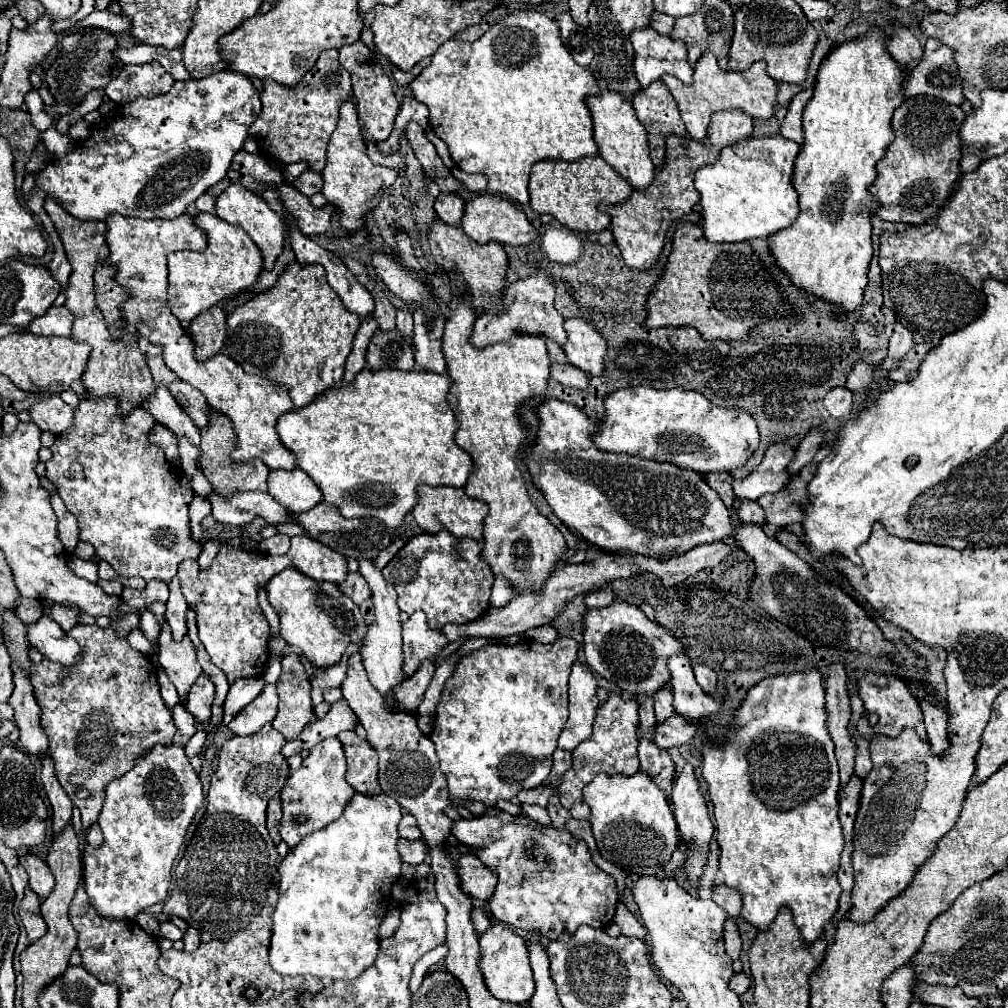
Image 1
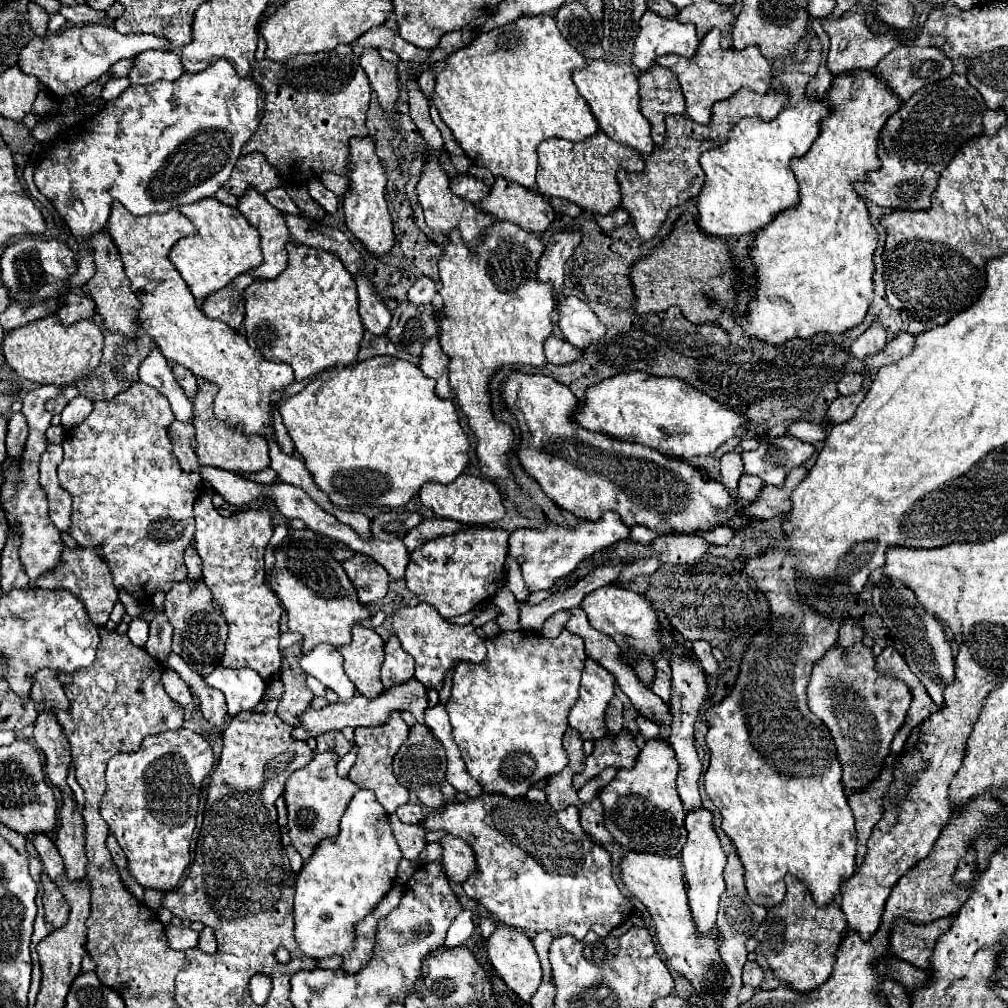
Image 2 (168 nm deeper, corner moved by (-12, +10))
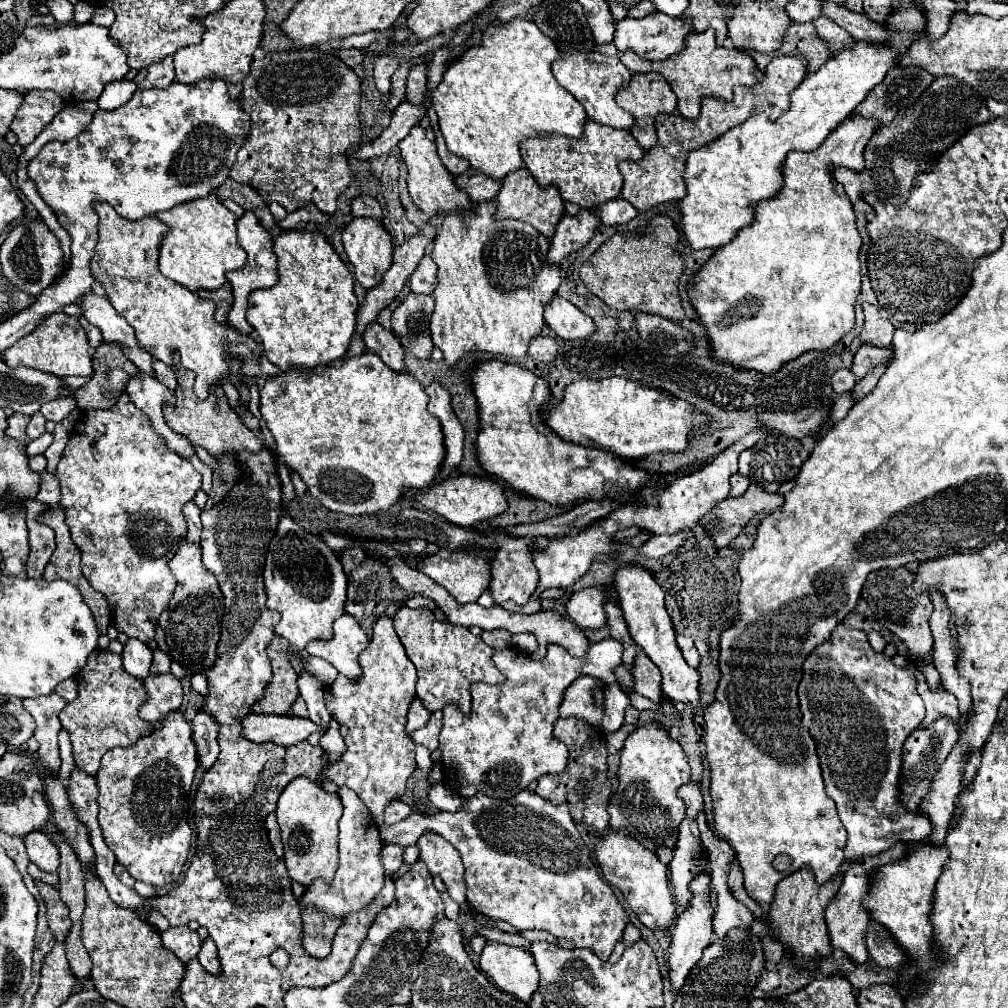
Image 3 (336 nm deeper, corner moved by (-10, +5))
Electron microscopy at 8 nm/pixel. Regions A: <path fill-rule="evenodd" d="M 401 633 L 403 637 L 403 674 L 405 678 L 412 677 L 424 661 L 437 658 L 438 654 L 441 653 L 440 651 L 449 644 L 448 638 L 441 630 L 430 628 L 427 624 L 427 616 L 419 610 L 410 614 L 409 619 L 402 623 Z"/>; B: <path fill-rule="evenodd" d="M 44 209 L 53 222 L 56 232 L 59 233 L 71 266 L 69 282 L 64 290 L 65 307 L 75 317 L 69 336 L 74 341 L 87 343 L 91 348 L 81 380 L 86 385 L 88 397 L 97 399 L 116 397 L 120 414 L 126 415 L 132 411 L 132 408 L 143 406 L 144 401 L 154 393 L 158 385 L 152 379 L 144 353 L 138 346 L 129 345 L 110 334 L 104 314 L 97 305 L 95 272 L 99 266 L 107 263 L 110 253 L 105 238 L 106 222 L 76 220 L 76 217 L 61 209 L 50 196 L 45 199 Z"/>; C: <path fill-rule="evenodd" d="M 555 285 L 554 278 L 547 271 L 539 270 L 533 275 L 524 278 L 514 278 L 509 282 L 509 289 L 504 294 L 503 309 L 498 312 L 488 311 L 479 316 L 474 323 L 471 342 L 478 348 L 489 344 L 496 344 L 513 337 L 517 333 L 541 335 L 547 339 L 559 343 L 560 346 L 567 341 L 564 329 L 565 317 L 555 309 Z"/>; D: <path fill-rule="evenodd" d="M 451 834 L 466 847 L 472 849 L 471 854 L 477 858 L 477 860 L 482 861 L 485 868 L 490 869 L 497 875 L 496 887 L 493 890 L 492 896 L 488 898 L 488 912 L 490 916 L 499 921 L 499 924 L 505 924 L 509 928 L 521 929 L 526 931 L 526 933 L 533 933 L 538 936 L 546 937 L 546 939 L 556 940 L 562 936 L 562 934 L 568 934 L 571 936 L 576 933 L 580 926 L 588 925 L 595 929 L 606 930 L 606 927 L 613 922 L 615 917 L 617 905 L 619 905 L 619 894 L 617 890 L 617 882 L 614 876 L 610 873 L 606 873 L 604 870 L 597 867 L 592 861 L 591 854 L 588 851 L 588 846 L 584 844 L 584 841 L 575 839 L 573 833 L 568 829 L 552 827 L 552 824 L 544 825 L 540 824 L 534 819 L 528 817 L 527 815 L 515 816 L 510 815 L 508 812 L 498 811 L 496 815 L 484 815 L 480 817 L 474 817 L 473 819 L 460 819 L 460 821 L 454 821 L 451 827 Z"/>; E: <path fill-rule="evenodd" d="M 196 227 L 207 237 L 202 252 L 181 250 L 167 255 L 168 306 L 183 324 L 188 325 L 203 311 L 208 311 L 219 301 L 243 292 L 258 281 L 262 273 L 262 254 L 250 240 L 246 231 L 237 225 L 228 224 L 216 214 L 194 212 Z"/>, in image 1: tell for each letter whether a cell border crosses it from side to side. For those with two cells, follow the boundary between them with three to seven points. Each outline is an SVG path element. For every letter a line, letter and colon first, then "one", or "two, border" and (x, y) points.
A: one
B: one
C: one
D: one
E: one

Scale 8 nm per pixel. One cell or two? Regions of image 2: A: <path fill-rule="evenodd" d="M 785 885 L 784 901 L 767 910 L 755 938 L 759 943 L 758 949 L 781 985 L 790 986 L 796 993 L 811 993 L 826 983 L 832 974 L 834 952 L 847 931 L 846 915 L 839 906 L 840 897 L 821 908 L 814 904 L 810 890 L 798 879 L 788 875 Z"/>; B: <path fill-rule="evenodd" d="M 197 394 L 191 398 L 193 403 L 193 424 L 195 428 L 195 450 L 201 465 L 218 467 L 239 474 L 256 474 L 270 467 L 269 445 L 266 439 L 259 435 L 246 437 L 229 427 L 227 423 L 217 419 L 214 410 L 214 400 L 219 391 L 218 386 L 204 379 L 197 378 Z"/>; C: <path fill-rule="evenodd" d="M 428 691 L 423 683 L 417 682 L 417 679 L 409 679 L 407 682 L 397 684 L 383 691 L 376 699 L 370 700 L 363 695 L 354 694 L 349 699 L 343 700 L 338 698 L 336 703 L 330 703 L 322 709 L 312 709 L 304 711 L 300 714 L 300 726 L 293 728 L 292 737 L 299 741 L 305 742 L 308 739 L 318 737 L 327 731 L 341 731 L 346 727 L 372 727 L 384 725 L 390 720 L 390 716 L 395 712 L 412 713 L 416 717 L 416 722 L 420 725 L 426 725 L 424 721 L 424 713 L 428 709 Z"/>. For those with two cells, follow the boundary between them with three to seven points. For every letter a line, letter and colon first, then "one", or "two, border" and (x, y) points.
A: one
B: one
C: one

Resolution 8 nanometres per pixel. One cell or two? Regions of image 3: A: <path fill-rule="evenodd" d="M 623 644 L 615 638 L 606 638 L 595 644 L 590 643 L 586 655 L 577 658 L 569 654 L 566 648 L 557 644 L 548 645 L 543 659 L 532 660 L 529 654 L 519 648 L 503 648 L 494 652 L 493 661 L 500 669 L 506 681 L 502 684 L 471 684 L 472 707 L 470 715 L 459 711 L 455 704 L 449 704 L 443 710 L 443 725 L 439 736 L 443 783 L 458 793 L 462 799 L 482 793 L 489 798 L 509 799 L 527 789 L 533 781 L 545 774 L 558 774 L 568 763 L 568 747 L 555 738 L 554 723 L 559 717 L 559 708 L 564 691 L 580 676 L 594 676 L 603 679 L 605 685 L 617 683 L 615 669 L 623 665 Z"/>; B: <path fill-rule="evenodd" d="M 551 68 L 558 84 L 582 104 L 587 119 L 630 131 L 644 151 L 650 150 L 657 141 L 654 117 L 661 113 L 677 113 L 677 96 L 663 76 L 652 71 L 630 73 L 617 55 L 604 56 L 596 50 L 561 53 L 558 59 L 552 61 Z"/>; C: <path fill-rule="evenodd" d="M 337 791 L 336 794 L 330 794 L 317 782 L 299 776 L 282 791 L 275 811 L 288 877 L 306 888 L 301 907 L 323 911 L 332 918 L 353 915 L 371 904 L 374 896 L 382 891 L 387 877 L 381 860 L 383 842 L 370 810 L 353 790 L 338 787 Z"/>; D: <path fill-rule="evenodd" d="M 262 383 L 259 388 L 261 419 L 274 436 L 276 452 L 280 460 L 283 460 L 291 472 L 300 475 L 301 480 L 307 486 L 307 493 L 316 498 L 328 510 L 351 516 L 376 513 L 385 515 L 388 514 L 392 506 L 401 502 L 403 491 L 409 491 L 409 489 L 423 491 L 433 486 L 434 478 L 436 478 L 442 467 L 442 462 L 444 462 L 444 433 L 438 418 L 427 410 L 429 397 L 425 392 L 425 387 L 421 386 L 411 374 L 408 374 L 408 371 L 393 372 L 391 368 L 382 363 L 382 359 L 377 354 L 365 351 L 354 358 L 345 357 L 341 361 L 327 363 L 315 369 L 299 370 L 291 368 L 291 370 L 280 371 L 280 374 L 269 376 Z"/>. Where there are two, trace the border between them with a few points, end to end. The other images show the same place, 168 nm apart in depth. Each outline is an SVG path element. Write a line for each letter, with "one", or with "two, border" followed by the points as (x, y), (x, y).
A: one
B: two, border (631, 73), (627, 83), (614, 97), (615, 101), (633, 118), (630, 130)
C: two, border (337, 793), (342, 807), (338, 820), (337, 868), (328, 884), (318, 878), (306, 888)
D: one

